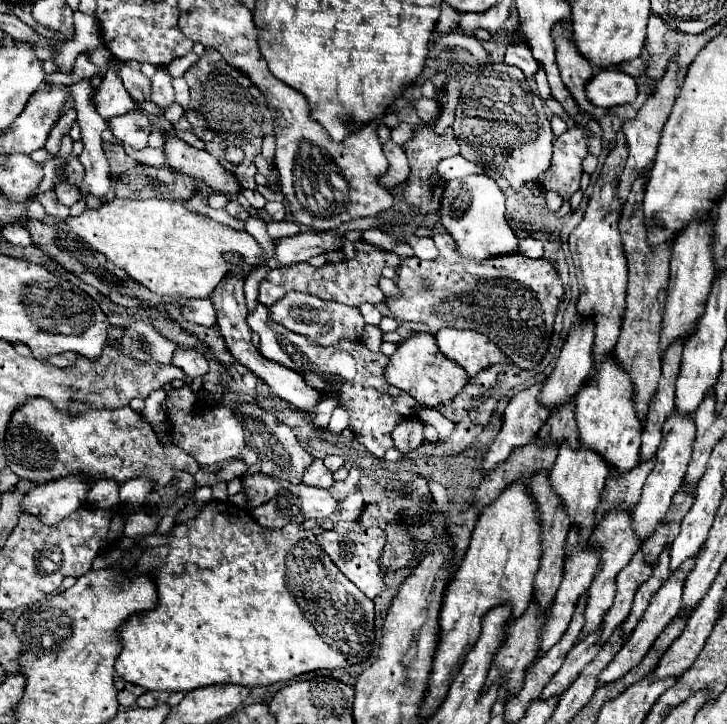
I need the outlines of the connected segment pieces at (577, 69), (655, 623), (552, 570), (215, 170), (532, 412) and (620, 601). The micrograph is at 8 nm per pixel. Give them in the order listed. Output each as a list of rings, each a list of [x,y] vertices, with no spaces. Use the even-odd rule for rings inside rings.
[[[560,23],[556,29],[552,29],[552,39],[556,41],[556,63],[560,67],[560,75],[572,97],[576,99],[578,107],[586,113],[590,113],[596,119],[596,107],[588,103],[584,95],[586,81],[594,75],[594,67],[590,61],[576,49],[570,33],[570,23]]]
[[[690,557],[690,559],[688,559],[684,565],[680,565],[680,569],[676,569],[676,571],[668,577],[668,581],[654,593],[654,597],[652,597],[652,601],[650,601],[650,605],[648,605],[642,621],[636,625],[636,629],[634,629],[632,635],[628,637],[624,649],[620,649],[620,653],[618,653],[618,655],[608,663],[608,667],[600,673],[600,683],[616,681],[620,675],[624,675],[626,671],[630,671],[636,663],[640,663],[642,657],[644,657],[644,655],[648,653],[648,649],[652,647],[652,643],[656,641],[656,637],[662,633],[662,629],[680,613],[680,609],[682,609],[682,589],[684,589],[684,581],[686,581],[686,577],[688,577],[694,561],[696,561],[696,557]]]
[[[548,471],[536,473],[532,477],[530,485],[532,485],[532,495],[536,497],[536,501],[540,505],[542,525],[544,525],[544,533],[542,533],[544,555],[540,559],[540,571],[536,573],[536,579],[534,579],[534,597],[538,599],[542,609],[548,609],[554,601],[554,595],[558,591],[558,585],[560,585],[562,573],[564,573],[564,547],[566,547],[566,539],[568,539],[568,531],[570,531],[568,529],[568,513],[564,513],[560,499],[556,497],[556,493],[552,493],[552,485],[548,485]]]
[[[172,137],[166,141],[164,153],[168,157],[168,163],[188,175],[200,177],[204,179],[214,191],[222,191],[228,195],[234,195],[240,191],[238,181],[232,177],[232,173],[228,173],[216,157],[212,157],[208,151],[204,149],[196,149],[192,145],[188,145],[186,141]]]
[[[534,385],[516,393],[510,399],[502,417],[502,427],[484,459],[484,473],[492,469],[498,461],[508,459],[514,447],[528,443],[540,431],[550,415],[550,409],[540,405],[538,393],[540,385]]]
[[[636,551],[632,561],[618,573],[616,583],[618,583],[618,591],[614,597],[614,605],[606,611],[604,615],[604,627],[602,627],[602,643],[608,641],[608,637],[612,635],[612,631],[626,621],[626,617],[630,615],[632,609],[632,601],[634,601],[634,593],[636,589],[652,575],[654,565],[648,565],[644,561],[644,553]]]

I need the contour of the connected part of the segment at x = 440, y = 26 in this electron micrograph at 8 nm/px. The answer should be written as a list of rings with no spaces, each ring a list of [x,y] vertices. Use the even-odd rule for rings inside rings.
[[[442,3],[442,9],[440,9],[440,19],[436,23],[436,31],[438,33],[448,33],[448,31],[454,31],[456,29],[456,21],[458,21],[458,13],[456,9],[448,7],[446,3]]]

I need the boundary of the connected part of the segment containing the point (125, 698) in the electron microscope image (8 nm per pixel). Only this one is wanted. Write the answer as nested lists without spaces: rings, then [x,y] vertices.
[[[116,679],[114,685],[116,685],[116,691],[118,691],[118,703],[124,705],[124,707],[132,707],[132,705],[136,703],[136,699],[140,697],[140,693],[146,691],[144,687],[126,683],[126,681],[122,681],[122,679]]]

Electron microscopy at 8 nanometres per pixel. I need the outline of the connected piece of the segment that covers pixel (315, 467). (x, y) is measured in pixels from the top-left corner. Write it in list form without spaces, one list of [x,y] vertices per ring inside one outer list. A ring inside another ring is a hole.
[[[316,457],[316,459],[308,465],[308,469],[306,469],[304,475],[302,475],[302,481],[304,481],[306,485],[322,487],[322,489],[330,489],[330,485],[334,483],[334,481],[332,481],[332,473],[328,471],[328,467],[322,463],[320,457]]]

